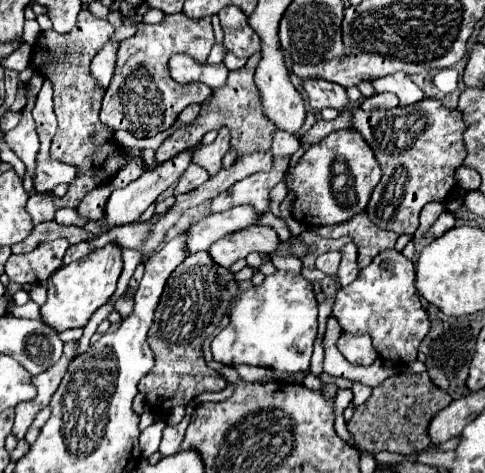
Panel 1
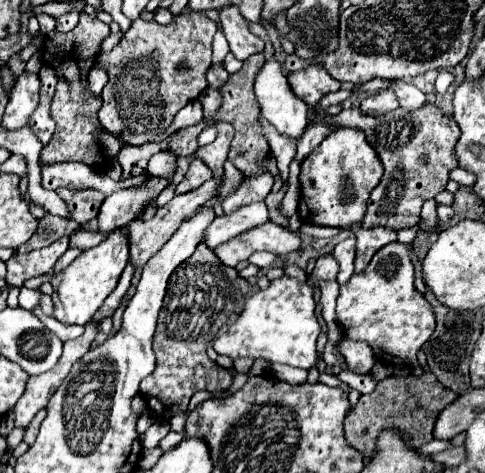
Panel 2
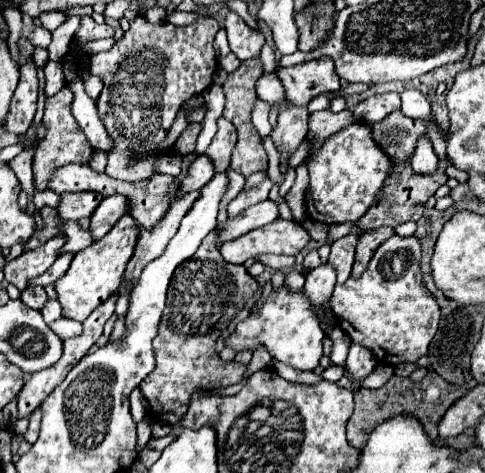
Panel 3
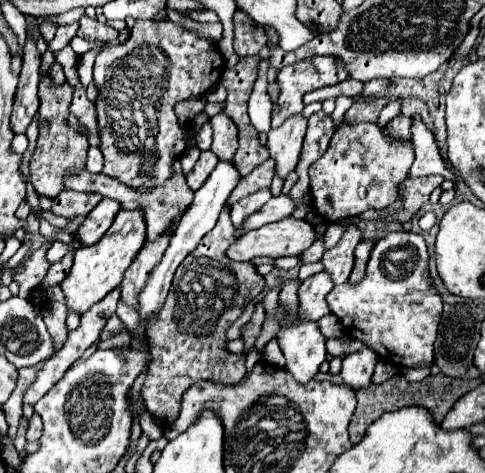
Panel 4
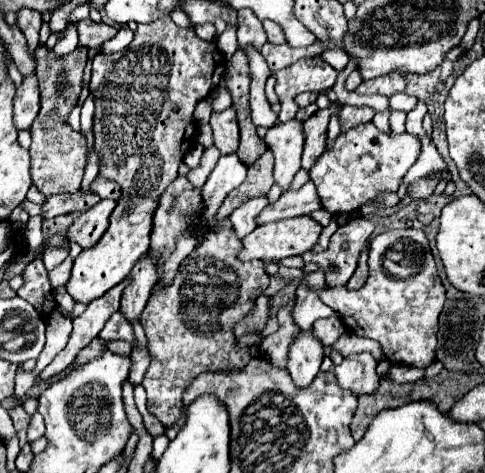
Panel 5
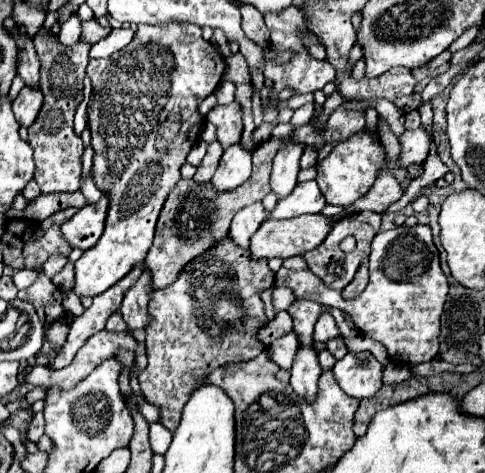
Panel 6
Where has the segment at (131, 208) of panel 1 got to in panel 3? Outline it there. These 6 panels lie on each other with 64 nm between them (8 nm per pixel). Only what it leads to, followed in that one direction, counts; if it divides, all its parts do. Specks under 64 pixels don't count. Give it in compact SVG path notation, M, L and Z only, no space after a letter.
M108 196L100 202L100 206L94 210L90 216L90 228L88 232L92 234L94 240L100 240L114 224L128 212L128 202L122 196Z

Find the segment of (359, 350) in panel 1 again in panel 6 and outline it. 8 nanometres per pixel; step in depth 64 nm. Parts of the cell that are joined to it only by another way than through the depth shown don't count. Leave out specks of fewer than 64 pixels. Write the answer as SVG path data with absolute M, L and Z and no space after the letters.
M348 352L332 372L340 388L358 400L370 398L382 388L384 366L372 352Z

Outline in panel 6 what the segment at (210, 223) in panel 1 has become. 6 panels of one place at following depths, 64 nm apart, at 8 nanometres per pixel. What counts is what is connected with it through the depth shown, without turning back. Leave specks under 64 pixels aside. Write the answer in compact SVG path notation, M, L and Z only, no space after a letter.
M316 180L300 182L294 188L292 196L288 196L276 204L270 218L284 220L284 218L300 216L300 214L314 214L314 212L322 212L324 206L326 206L326 198L322 196Z

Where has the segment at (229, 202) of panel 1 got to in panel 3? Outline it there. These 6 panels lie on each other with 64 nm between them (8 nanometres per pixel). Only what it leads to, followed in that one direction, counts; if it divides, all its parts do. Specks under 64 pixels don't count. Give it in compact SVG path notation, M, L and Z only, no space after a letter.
M264 180L264 184L258 184L258 188L240 192L240 194L230 202L230 206L228 206L228 216L230 216L230 218L236 218L236 216L240 216L246 208L250 208L250 206L254 206L254 204L258 204L258 202L268 200L270 188L272 188L272 182L270 182L270 180Z

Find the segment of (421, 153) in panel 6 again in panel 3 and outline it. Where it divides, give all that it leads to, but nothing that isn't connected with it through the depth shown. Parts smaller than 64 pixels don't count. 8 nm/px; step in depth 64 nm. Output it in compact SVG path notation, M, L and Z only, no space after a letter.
M350 124L340 132L332 134L324 146L308 162L310 186L306 192L306 212L308 218L324 224L356 222L366 210L382 196L382 188L390 172L394 170L394 160L376 144L368 124Z

